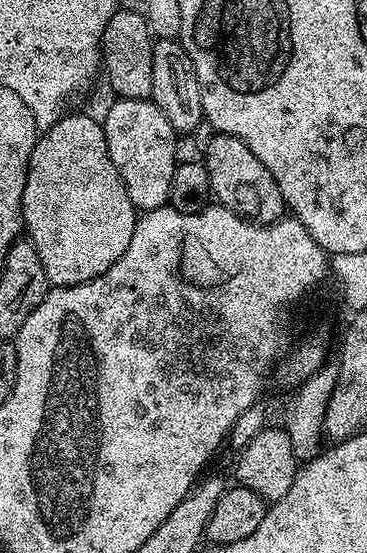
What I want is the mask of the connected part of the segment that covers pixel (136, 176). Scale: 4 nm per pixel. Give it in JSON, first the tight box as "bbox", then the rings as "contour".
{"bbox":[102,97,178,211],"contour":[[[122,97],[113,102],[108,114],[102,117],[102,124],[110,159],[114,167],[118,167],[126,195],[130,195],[130,203],[137,211],[165,208],[178,164],[177,131],[170,127],[166,115],[150,99]]]}

